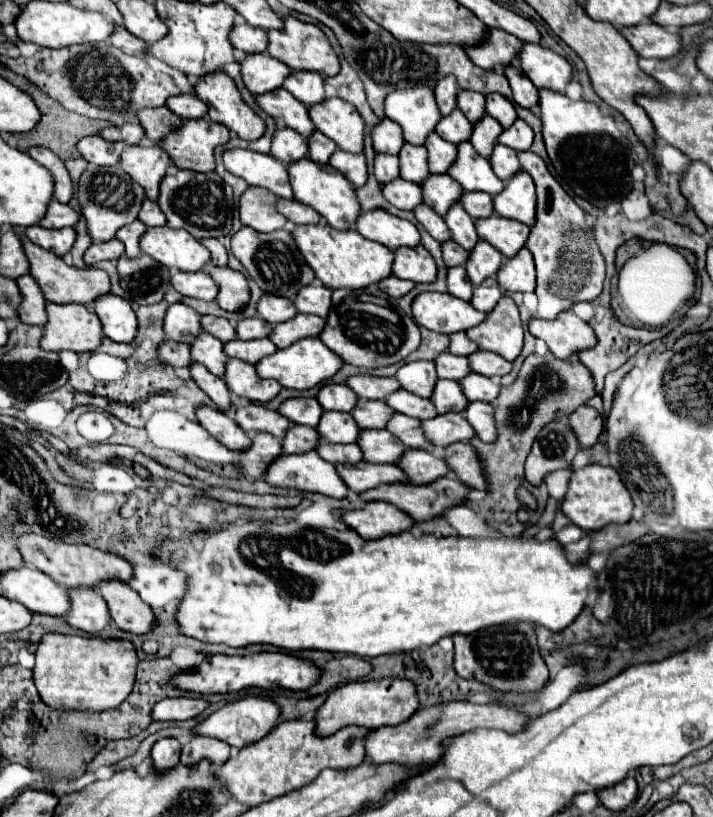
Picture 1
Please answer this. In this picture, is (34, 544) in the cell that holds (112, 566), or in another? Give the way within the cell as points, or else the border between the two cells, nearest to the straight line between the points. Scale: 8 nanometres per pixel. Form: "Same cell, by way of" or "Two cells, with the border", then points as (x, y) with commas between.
Same cell, by way of (73, 560)

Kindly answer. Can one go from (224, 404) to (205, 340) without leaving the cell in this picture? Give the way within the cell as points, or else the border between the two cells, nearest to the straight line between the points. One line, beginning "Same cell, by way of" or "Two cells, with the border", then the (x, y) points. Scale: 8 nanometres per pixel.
Two cells, with the border (193, 362), (201, 363), (204, 367), (206, 367), (206, 369), (208, 369), (208, 371), (211, 371), (214, 375), (217, 375), (218, 377), (223, 377)

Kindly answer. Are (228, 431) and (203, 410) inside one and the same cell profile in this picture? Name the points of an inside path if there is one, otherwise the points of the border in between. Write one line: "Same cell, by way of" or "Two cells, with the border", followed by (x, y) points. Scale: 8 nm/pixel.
Same cell, by way of (217, 421)

